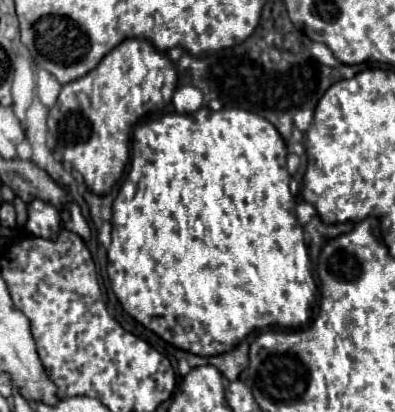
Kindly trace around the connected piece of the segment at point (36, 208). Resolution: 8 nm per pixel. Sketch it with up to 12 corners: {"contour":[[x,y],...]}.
{"contour":[[38,198],[28,202],[24,230],[56,238],[58,210]]}

